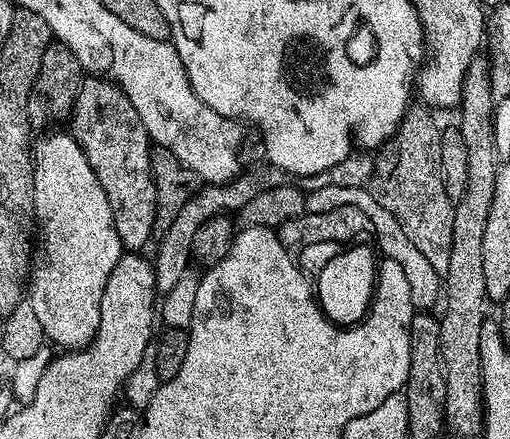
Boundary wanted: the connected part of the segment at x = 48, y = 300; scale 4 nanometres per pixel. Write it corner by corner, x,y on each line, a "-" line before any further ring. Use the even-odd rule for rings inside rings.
70,133
47,134
36,146
34,143
33,165
37,257
29,271
29,300
33,304
33,312
37,312
37,320
41,320
44,339
68,351
78,350
95,339
101,320
101,296
105,292
105,284
113,264
117,264
125,251
113,224
113,208
105,196
105,188
101,188
93,168
89,168
89,160
85,160
85,152

